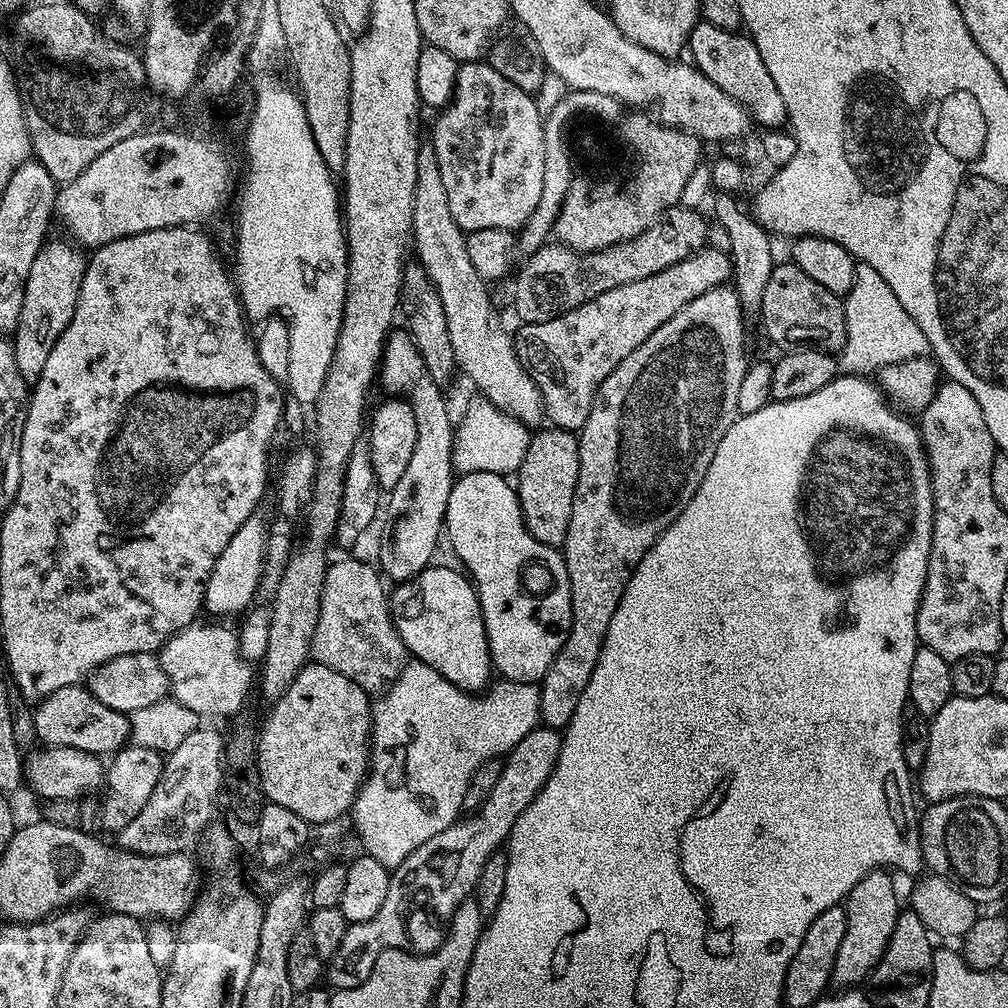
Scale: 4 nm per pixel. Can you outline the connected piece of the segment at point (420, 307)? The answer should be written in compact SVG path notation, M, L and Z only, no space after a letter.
M413 262L405 267L400 287L400 299L402 301L402 316L408 319L407 331L416 343L417 350L420 351L430 378L440 389L447 389L447 384L455 376L458 376L458 365L454 346L450 346L450 334L446 326L446 310L442 310L438 290L430 282L423 264Z

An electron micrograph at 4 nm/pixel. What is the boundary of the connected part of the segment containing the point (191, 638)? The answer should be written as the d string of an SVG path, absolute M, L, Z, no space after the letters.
M193 622L180 632L174 633L165 642L158 655L162 670L166 670L166 678L170 685L171 699L186 706L200 718L206 716L232 716L235 717L241 711L240 707L248 700L248 691L254 688L253 665L243 660L240 656L240 638L235 631L223 628L223 623L200 624Z

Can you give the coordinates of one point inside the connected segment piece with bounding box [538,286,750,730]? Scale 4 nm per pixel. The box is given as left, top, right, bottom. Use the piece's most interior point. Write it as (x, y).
(654, 425)

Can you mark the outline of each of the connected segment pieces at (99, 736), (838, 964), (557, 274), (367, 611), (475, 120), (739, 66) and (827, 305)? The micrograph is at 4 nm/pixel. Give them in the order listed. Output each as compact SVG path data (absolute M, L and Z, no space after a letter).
M71 684L62 690L54 690L45 700L35 705L36 717L32 724L36 727L36 736L41 745L54 748L77 748L103 757L104 752L115 754L129 743L129 717L122 712L102 706L87 687Z
M884 870L870 871L847 894L846 935L842 938L842 946L838 946L838 958L834 958L832 971L832 984L841 989L848 990L867 981L890 942L890 934L894 934L902 905L896 897L896 884L888 874Z
M677 206L668 209L660 219L655 220L647 230L630 238L613 248L604 248L600 252L575 252L559 242L549 242L538 251L531 253L524 264L524 269L516 276L516 289L512 292L512 304L516 307L517 321L525 324L546 322L550 318L558 318L602 294L606 290L614 290L614 286L624 286L626 282L638 282L648 278L650 274L658 274L688 256L692 256L699 248L705 247L708 240L708 224L700 217L701 213L695 208Z
M333 559L329 563L310 653L315 663L346 674L369 694L383 693L406 663L406 649L392 621L390 596L386 588L384 592L381 573L375 570L364 560Z
M464 62L456 70L456 91L452 93L452 100L448 107L439 113L436 125L432 128L430 143L438 158L438 170L442 170L442 186L446 186L446 198L450 202L450 214L454 214L454 222L466 234L478 230L506 230L512 232L524 227L525 222L534 214L538 202L542 198L544 183L542 174L546 170L546 142L544 141L545 117L536 105L536 96L531 92L520 89L510 79L504 78L487 62Z
M698 22L688 35L687 55L691 63L699 68L718 90L722 90L734 102L738 102L748 112L753 121L756 120L768 130L776 130L788 124L786 102L782 102L782 94L778 86L774 86L774 78L770 78L770 70L766 70L766 62L762 62L762 54L758 54L758 46L752 37L739 31L727 32L713 24Z
M777 263L763 291L758 319L764 323L764 332L780 350L818 348L839 354L846 342L844 302L818 282L814 282L796 263Z

